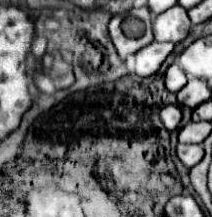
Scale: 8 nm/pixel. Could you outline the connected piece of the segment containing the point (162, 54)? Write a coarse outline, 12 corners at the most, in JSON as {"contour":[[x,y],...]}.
{"contour":[[153,41],[137,53],[135,73],[149,77],[173,51],[171,41]]}

